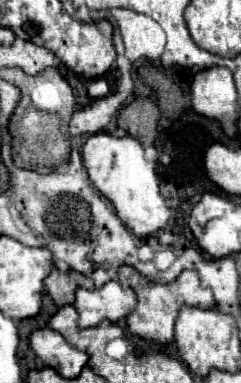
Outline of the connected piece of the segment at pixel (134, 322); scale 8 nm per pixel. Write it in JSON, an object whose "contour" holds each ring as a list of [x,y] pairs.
{"contour":[[[120,266],[118,268],[118,280],[126,282],[138,296],[136,310],[132,310],[126,318],[128,330],[132,334],[144,338],[144,340],[152,340],[152,342],[158,342],[158,344],[170,344],[174,340],[174,320],[178,316],[178,310],[190,300],[190,298],[186,298],[186,288],[200,288],[196,272],[182,270],[176,280],[162,284],[162,282],[148,280],[146,276],[142,276],[132,266]]]}

